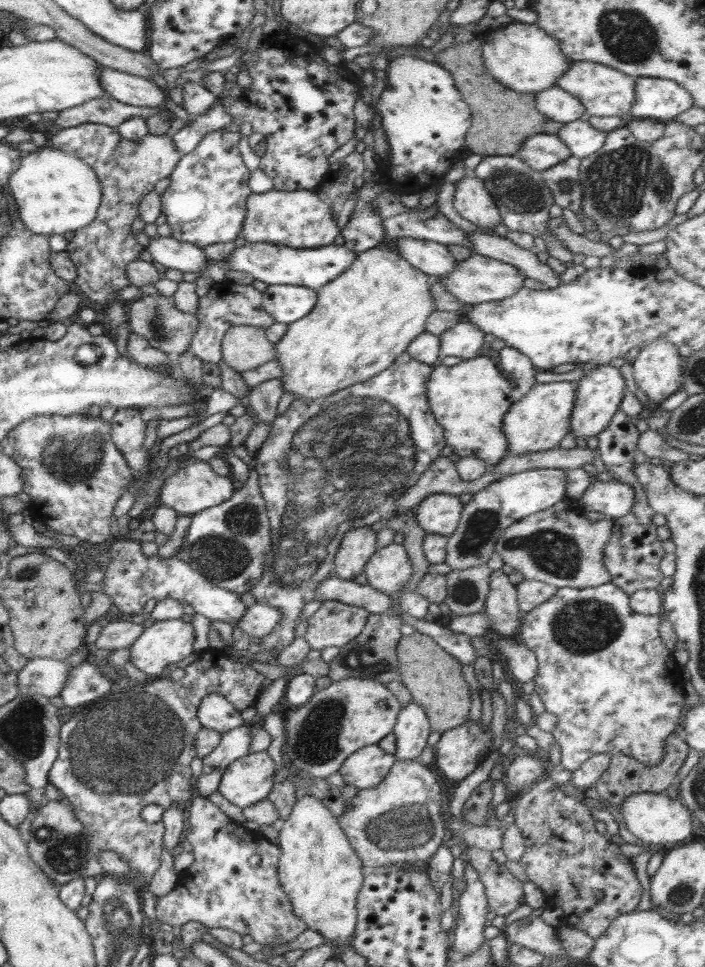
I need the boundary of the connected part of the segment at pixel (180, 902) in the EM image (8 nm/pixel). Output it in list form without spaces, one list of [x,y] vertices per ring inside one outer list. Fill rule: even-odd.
[[[200,796],[192,797],[190,806],[187,807],[183,839],[188,840],[188,844],[192,846],[192,854],[196,860],[178,875],[178,883],[170,893],[157,898],[157,920],[173,927],[196,921],[210,928],[229,928],[241,935],[250,934],[254,942],[263,946],[271,942],[292,942],[308,929],[308,925],[292,912],[288,895],[278,881],[278,864],[282,856],[279,846],[270,843],[258,832],[252,832],[230,820],[207,797]],[[254,855],[261,857],[258,866],[250,866],[250,858]]]

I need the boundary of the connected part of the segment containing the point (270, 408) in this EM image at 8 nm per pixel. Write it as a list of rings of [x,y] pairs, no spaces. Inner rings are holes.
[[[279,378],[266,380],[249,390],[247,406],[259,422],[269,422],[277,417],[280,398],[283,397],[284,387]]]

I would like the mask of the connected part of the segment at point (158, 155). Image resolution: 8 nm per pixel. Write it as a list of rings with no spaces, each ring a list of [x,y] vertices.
[[[101,123],[64,128],[50,135],[47,146],[88,163],[99,178],[103,195],[94,220],[83,229],[74,231],[66,251],[76,266],[77,278],[73,284],[84,298],[105,307],[113,292],[130,285],[125,268],[143,250],[131,231],[132,222],[139,215],[142,197],[154,191],[159,180],[172,174],[183,153],[167,135],[148,134],[138,140],[128,140],[120,135],[116,127]]]

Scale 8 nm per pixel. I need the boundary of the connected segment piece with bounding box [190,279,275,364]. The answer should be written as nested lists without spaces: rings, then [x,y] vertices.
[[[227,279],[215,282],[206,296],[199,297],[198,310],[195,314],[198,327],[190,344],[192,354],[203,363],[219,364],[222,358],[222,352],[220,352],[222,340],[230,327],[241,325],[267,329],[275,324],[272,316],[262,306],[262,295],[263,292],[258,291],[252,285],[236,284]]]

